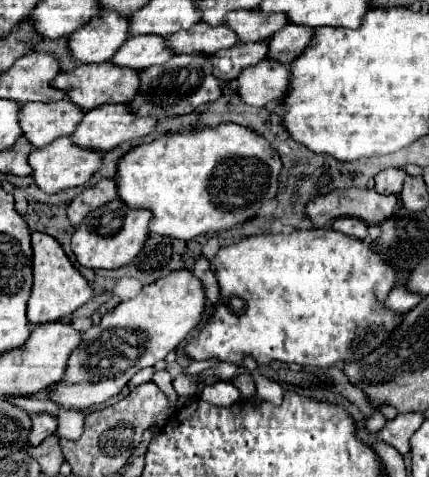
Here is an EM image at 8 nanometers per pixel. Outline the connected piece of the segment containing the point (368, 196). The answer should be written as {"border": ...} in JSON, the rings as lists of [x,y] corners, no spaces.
{"border":[[[334,189],[306,205],[306,215],[314,227],[338,217],[358,217],[366,223],[382,223],[398,205],[396,195],[378,195],[374,189]]]}

